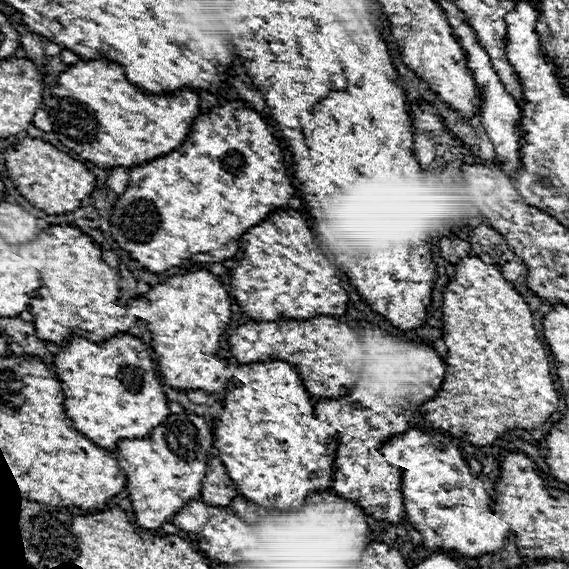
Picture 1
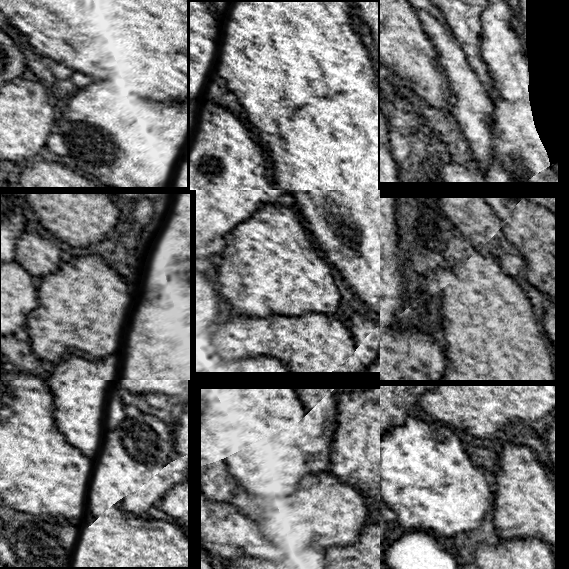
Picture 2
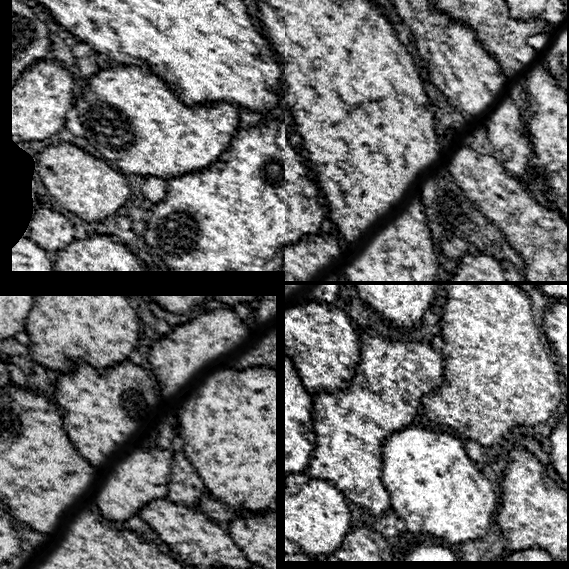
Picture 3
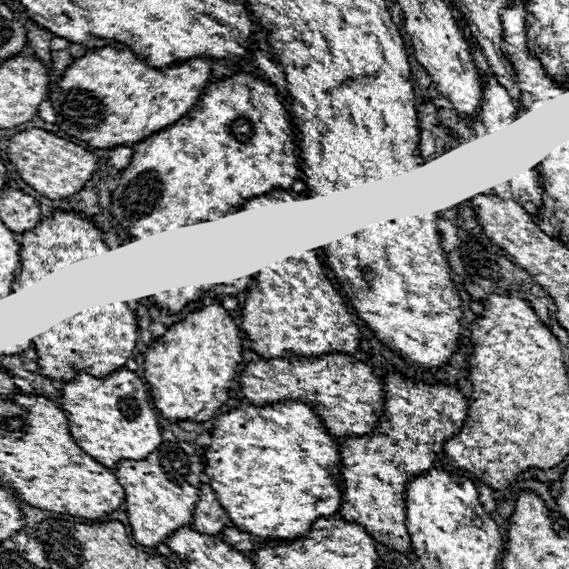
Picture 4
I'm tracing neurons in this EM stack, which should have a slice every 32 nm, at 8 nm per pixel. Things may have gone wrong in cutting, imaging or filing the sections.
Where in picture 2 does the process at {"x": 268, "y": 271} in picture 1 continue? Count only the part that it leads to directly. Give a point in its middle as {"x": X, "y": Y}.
{"x": 268, "y": 267}

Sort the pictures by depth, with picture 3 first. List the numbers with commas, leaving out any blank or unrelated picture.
3, 4, 1, 2

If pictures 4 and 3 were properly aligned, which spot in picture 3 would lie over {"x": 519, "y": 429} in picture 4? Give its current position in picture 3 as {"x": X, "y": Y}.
{"x": 498, "y": 382}

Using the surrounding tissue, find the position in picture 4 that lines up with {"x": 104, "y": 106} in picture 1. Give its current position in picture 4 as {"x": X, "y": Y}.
{"x": 110, "y": 88}

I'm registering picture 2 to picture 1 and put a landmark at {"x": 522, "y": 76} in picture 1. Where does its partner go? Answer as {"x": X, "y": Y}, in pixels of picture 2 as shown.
{"x": 498, "y": 74}

